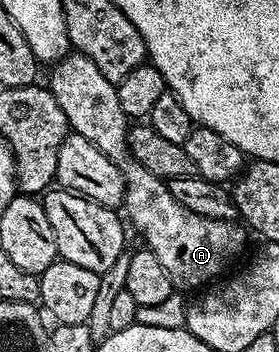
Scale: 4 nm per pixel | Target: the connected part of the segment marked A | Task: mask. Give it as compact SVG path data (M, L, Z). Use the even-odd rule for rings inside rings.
M68 54L50 72L51 93L53 98L57 98L57 106L65 110L70 131L93 142L93 146L97 146L97 150L101 150L101 154L105 154L105 158L109 158L109 162L121 170L125 178L122 207L127 208L126 219L129 224L131 219L132 226L143 235L142 243L150 252L157 254L161 266L165 266L172 289L202 289L218 281L228 271L226 268L242 254L249 237L248 229L235 220L201 218L201 214L185 210L185 206L173 198L170 187L160 176L145 170L141 162L131 157L127 145L129 117L125 110L121 110L117 87L109 82L109 78L105 78L105 74L101 74L101 70L97 70L97 66L93 66L88 56Z

